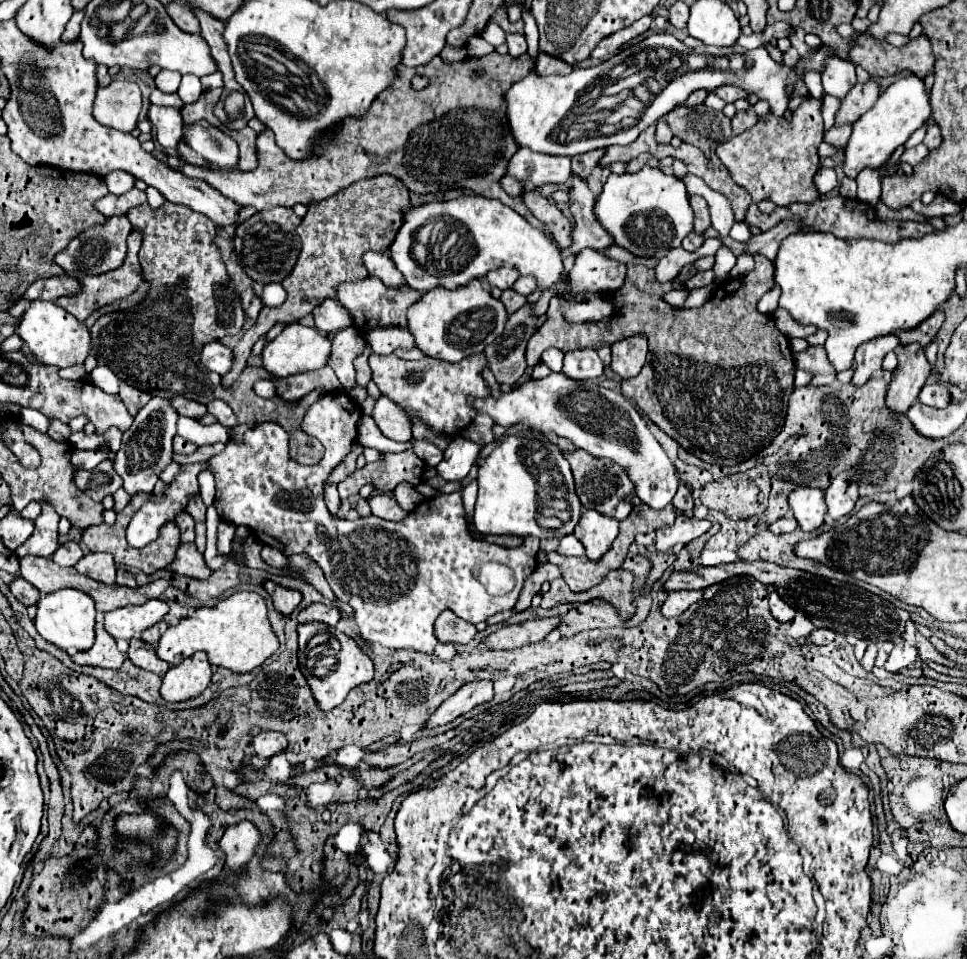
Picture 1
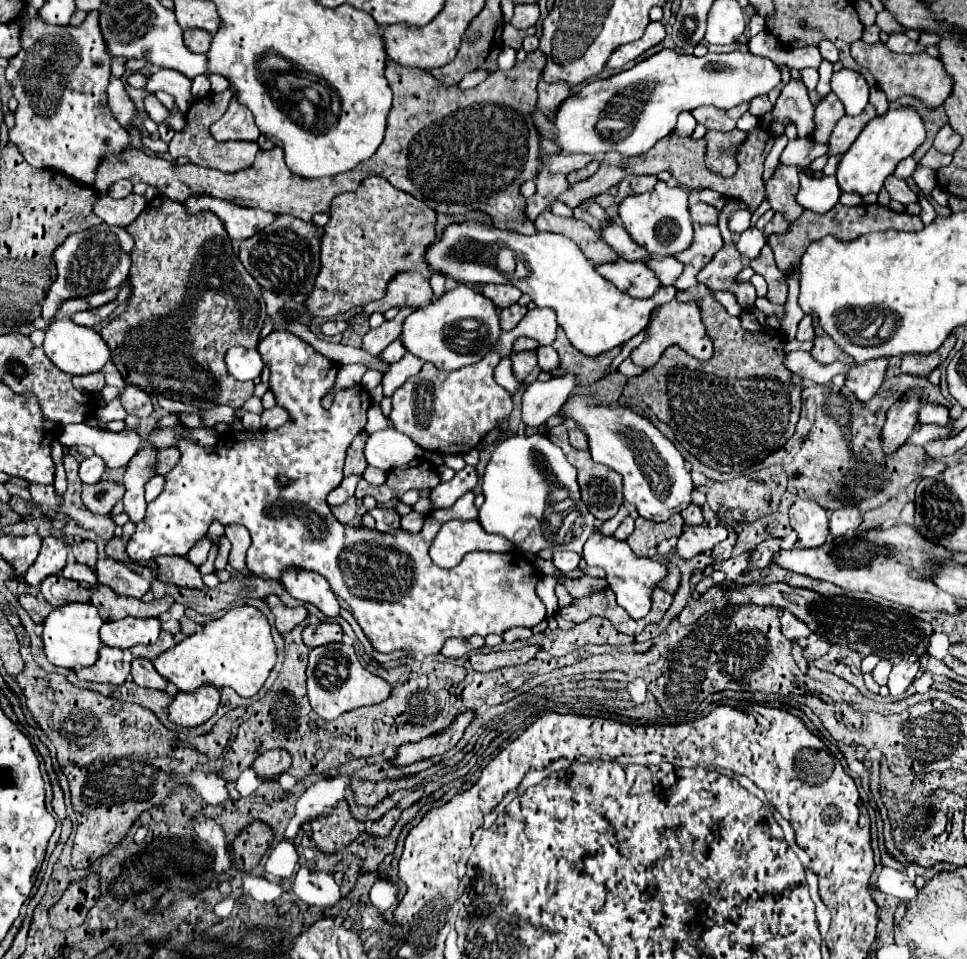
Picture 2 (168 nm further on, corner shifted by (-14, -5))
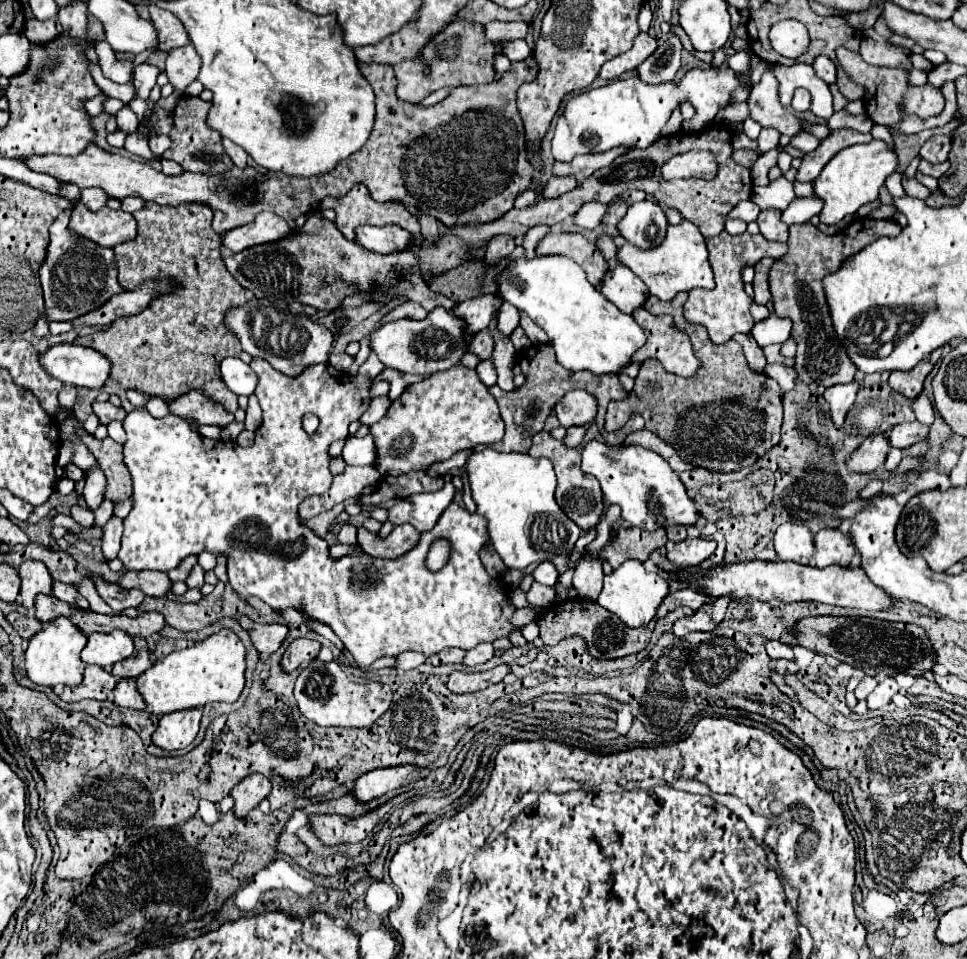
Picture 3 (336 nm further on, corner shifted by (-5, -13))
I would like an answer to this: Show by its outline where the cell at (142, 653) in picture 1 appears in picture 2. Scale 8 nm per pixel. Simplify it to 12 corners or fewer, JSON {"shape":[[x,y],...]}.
{"shape":[[148,658],[132,660],[132,680],[144,688],[176,694]]}

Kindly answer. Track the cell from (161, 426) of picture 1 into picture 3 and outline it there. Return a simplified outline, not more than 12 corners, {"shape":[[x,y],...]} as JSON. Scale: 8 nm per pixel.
{"shape":[[111,518],[103,528],[101,552],[109,562],[121,548],[123,520]]}

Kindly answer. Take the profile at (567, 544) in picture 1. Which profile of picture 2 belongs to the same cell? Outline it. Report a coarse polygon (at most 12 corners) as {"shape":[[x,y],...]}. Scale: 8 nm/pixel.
{"shape":[[556,550],[552,560],[564,574],[578,568],[582,556]]}

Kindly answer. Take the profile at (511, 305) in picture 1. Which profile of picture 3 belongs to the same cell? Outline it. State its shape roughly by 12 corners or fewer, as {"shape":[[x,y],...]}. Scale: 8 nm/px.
{"shape":[[489,330],[477,332],[467,352],[489,360],[493,338]]}

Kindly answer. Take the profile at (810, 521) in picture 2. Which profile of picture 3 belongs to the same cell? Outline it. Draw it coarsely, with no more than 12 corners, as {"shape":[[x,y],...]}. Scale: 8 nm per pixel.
{"shape":[[781,524],[775,552],[783,562],[811,564],[813,534],[803,524]]}

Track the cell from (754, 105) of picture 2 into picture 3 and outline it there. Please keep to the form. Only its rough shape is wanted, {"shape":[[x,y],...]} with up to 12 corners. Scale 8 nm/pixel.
{"shape":[[771,70],[753,86],[751,118],[787,136],[803,132],[799,118],[779,106]]}

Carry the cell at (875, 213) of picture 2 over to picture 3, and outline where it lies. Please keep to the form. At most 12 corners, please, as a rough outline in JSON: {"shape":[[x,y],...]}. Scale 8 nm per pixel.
{"shape":[[855,220],[827,236],[789,226],[769,272],[773,310],[793,320],[795,370],[825,388],[855,380],[823,278],[893,220]]}

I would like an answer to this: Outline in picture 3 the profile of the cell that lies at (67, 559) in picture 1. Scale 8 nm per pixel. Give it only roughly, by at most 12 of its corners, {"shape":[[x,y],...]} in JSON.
{"shape":[[53,584],[53,596],[61,602],[89,608],[89,602],[77,592],[77,588]]}

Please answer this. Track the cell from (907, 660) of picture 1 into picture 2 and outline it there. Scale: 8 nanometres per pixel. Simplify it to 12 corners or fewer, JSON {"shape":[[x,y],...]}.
{"shape":[[918,660],[894,664],[888,688],[900,696],[918,676]]}

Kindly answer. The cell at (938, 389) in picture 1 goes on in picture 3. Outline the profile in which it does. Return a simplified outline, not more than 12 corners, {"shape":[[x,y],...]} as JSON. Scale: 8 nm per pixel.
{"shape":[[921,422],[897,424],[887,432],[893,448],[907,448],[929,434]]}

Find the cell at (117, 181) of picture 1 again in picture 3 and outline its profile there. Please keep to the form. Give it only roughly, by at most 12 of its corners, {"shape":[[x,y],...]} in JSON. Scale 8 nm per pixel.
{"shape":[[101,188],[81,190],[79,200],[89,210],[105,206],[107,194]]}

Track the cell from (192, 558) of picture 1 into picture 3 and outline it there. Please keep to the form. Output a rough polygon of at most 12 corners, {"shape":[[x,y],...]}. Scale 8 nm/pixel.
{"shape":[[125,572],[121,588],[165,596],[171,580],[165,572]]}

